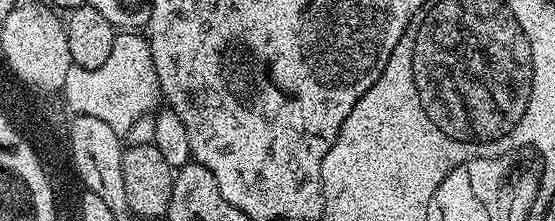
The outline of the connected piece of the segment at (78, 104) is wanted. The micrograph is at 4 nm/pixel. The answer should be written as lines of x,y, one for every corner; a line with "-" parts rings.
132,30
121,31
116,35
114,47
110,50
110,57
107,58
105,65
96,70
84,70
82,67
72,64
71,68
67,70
62,93
65,105
68,104
75,115
99,118
115,132
125,134
138,118
155,111
157,102
160,102
159,97
152,96
148,88
146,70
151,68
152,51
147,39
141,33

